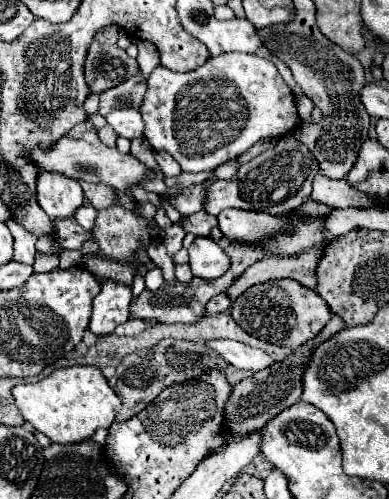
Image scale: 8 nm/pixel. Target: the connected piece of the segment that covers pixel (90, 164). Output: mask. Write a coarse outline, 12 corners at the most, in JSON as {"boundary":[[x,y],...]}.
{"boundary":[[89,120],[29,158],[43,170],[119,192],[149,172],[107,148]]}

